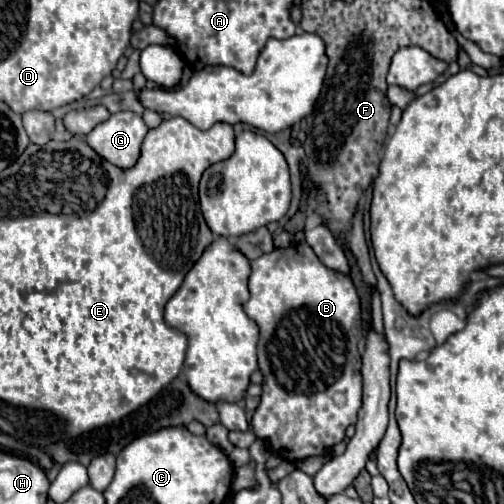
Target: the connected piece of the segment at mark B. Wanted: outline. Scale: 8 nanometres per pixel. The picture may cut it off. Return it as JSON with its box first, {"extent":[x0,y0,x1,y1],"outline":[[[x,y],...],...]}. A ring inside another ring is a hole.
{"extent":[245,244,363,462],"outline":[[[309,244],[275,248],[253,260],[251,268],[251,298],[245,302],[245,312],[261,330],[257,358],[263,374],[261,402],[251,418],[251,430],[283,460],[295,462],[309,456],[323,456],[323,450],[333,448],[345,438],[347,426],[357,422],[361,408],[361,354],[357,346],[363,336],[363,326],[355,284],[351,276],[329,270],[317,254],[313,254]]]}

